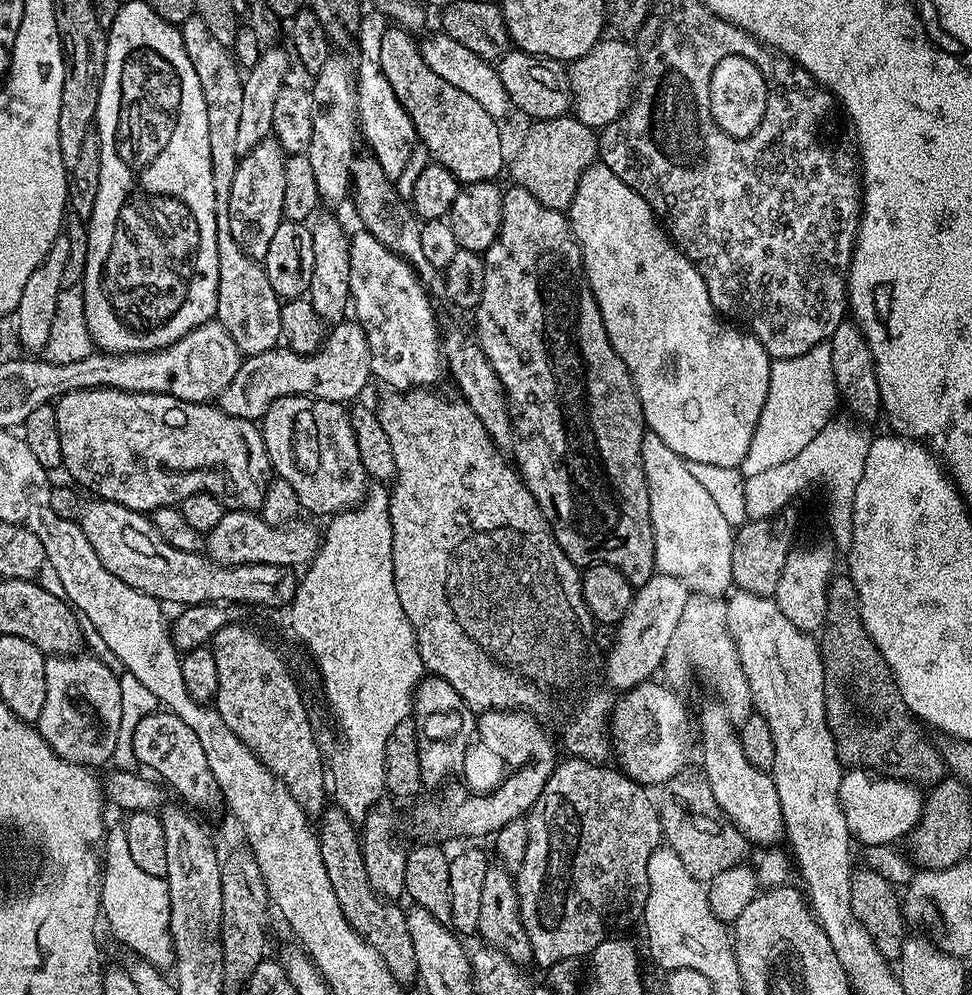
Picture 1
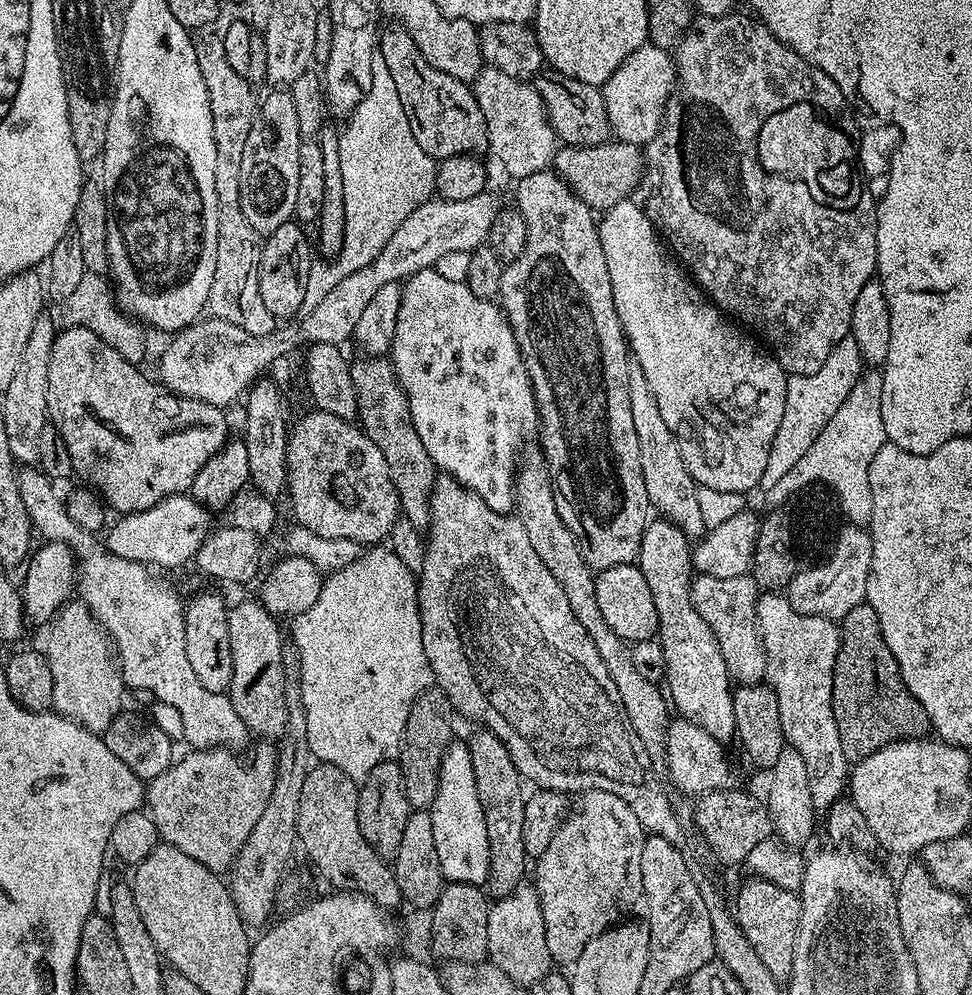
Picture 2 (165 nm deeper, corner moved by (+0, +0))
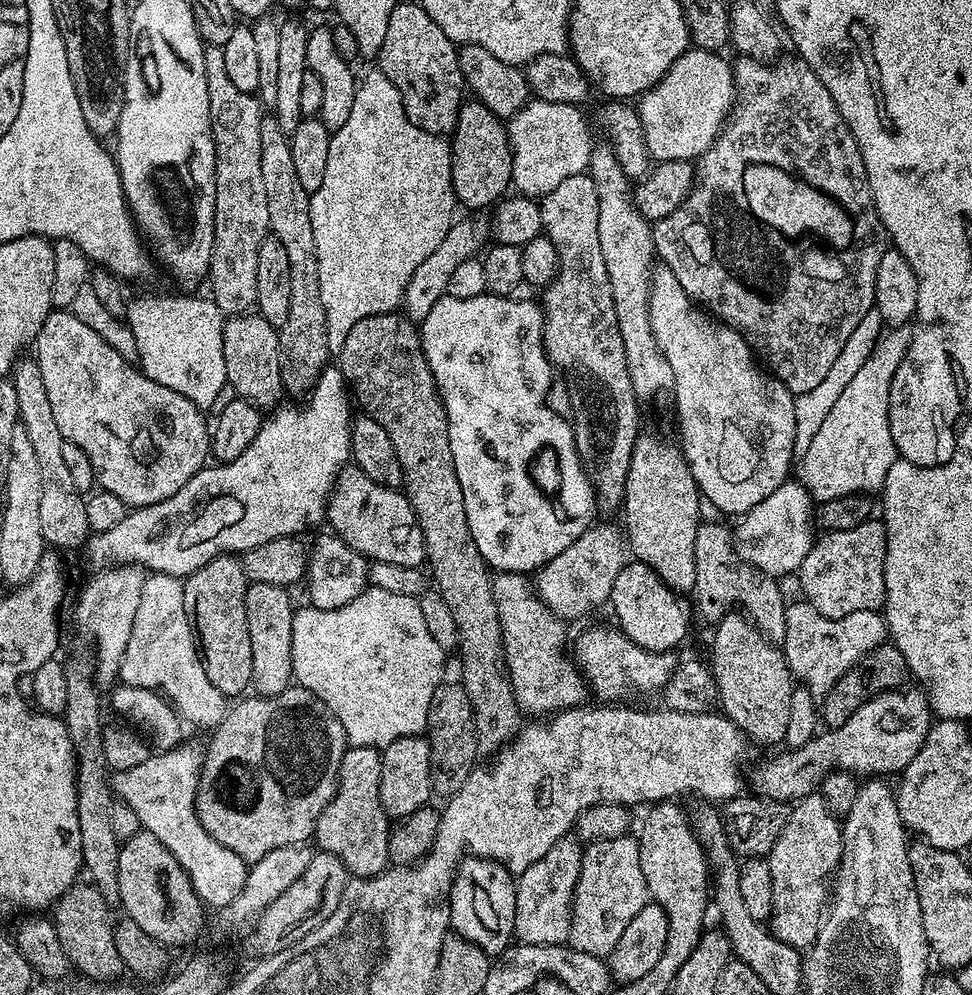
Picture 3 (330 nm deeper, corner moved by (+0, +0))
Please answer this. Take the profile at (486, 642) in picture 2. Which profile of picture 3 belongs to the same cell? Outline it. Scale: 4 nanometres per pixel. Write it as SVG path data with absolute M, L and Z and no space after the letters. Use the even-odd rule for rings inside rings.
M501 572L491 579L504 639L504 665L508 668L521 713L528 715L529 712L532 715L529 717L544 718L583 705L586 681L576 667L575 659L564 653L565 621L544 605L533 581L525 573Z

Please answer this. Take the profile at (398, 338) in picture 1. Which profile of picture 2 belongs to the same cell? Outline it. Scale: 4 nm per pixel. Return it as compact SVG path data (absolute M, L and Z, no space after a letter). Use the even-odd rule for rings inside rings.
M435 267L422 269L404 280L400 293L402 302L398 306L398 326L396 327L396 337L392 343L390 359L392 368L396 372L396 382L408 399L414 430L418 430L418 438L422 438L422 446L426 446L426 454L430 454L432 463L441 473L453 476L461 486L478 494L478 498L482 498L482 502L486 502L486 506L490 506L490 510L505 514L511 513L514 508L514 485L518 457L525 447L524 440L530 439L531 436L533 439L537 435L540 427L540 415L536 409L534 390L528 378L528 371L524 366L524 359L520 354L520 347L514 338L514 330L504 316L504 309L500 307L499 303L478 298L478 294L470 294L470 290L464 282L450 282L447 278L442 278L442 274L438 274Z

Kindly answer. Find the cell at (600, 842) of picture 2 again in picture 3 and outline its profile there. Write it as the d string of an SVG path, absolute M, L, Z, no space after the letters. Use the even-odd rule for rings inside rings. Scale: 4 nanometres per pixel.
M629 834L610 838L609 840L593 840L584 848L584 857L580 863L580 877L576 879L576 890L572 894L572 925L568 935L568 944L586 954L607 958L618 946L622 938L622 930L630 926L630 918L642 910L642 906L650 903L648 883L642 874L642 862L638 858L640 841Z

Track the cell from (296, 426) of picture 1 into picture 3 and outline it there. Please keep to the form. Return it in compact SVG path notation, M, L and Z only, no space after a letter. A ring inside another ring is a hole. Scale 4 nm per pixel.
M346 466L336 477L336 486L328 497L326 524L329 529L369 561L394 562L394 566L420 568L425 563L424 539L418 526L418 518L410 506L408 497L400 488L387 488L371 480L365 472L355 466Z

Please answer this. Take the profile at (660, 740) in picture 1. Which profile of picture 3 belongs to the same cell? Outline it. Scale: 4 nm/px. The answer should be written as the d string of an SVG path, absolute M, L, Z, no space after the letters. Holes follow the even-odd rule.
M908 686L903 690L883 692L873 700L867 700L862 706L858 706L858 710L854 710L854 714L850 714L850 718L846 718L846 722L842 722L840 728L821 731L810 742L806 742L806 746L788 748L777 756L762 761L752 772L751 791L766 800L795 802L813 795L831 772L850 772L860 778L884 778L889 775L887 772L899 774L912 761L914 754L918 754L933 723L932 705L928 703L927 695L919 687Z

